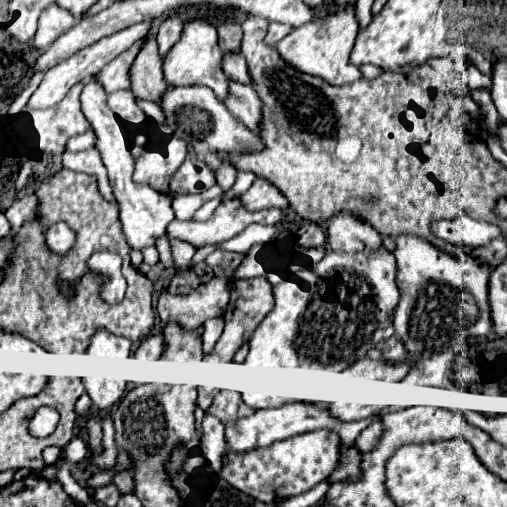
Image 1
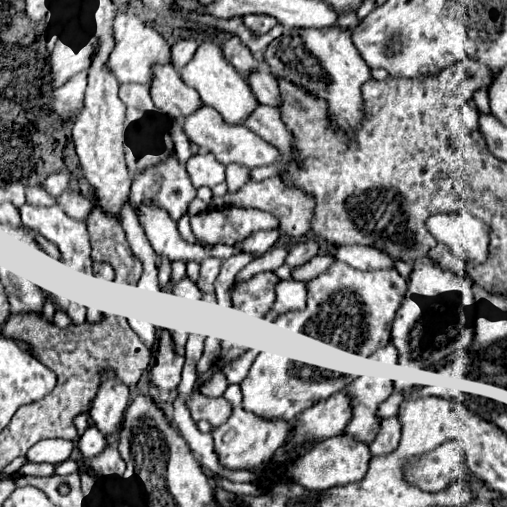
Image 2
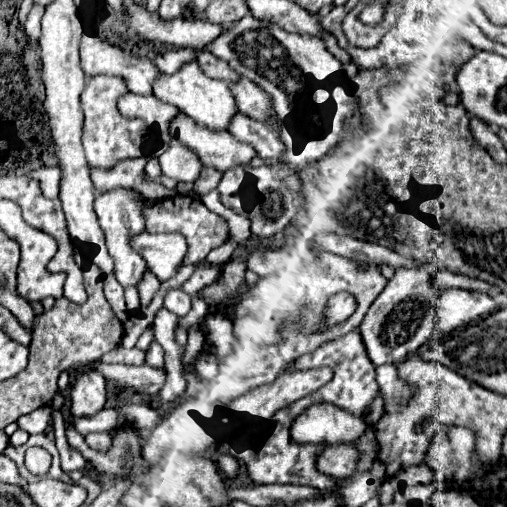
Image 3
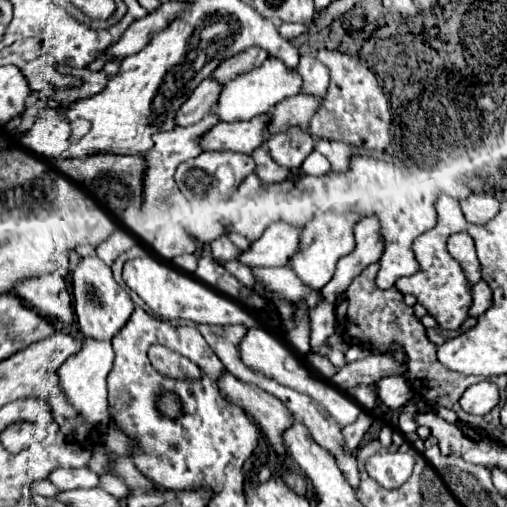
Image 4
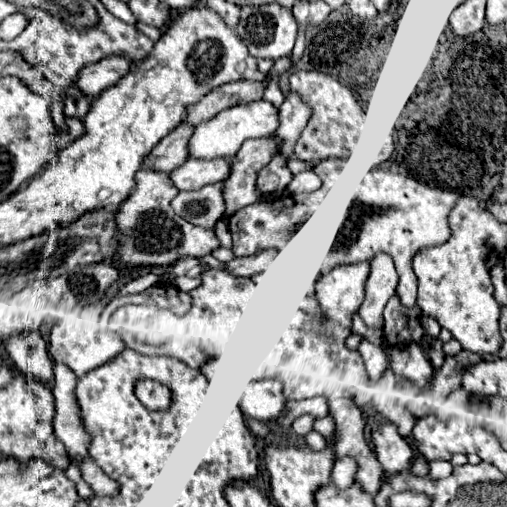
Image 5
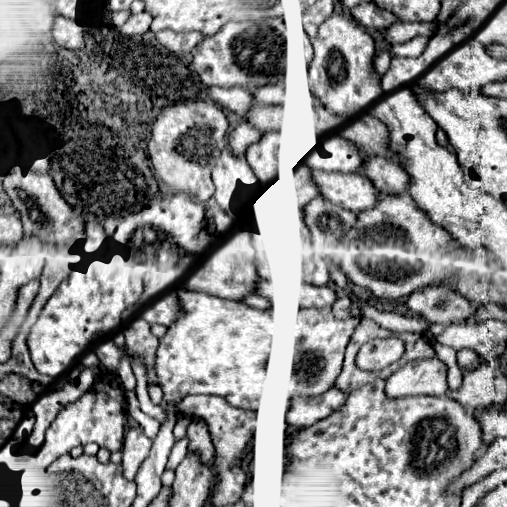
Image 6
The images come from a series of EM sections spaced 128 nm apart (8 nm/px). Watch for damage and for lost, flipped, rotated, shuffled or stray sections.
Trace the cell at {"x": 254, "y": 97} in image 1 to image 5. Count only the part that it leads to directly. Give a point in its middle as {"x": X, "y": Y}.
{"x": 149, "y": 236}

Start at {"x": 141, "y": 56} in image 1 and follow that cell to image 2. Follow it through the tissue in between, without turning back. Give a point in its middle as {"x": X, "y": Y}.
{"x": 169, "y": 92}

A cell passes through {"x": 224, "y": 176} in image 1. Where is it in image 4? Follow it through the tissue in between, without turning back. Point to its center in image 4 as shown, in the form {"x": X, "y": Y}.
{"x": 267, "y": 170}

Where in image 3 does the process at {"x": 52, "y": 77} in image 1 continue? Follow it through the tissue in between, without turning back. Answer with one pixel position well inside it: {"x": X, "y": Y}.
{"x": 33, "y": 25}

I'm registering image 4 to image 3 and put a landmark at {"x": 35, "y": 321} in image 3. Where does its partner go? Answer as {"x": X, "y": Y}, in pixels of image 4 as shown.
{"x": 431, "y": 315}

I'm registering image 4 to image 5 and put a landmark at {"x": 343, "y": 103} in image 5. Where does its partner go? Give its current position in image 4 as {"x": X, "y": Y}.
{"x": 354, "y": 84}

